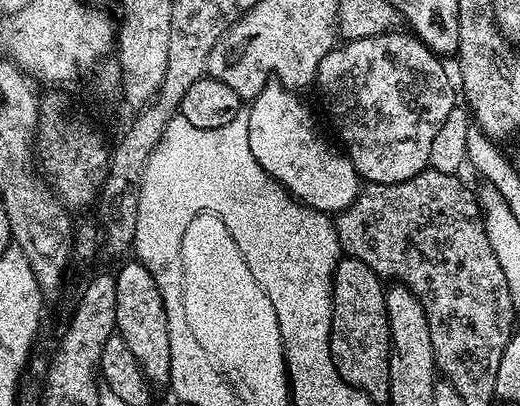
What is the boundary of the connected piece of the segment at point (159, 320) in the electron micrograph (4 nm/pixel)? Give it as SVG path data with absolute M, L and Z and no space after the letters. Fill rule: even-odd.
M131 261L116 276L116 331L126 341L126 349L134 353L149 384L168 383L170 377L170 338L162 293L150 273L139 261Z

